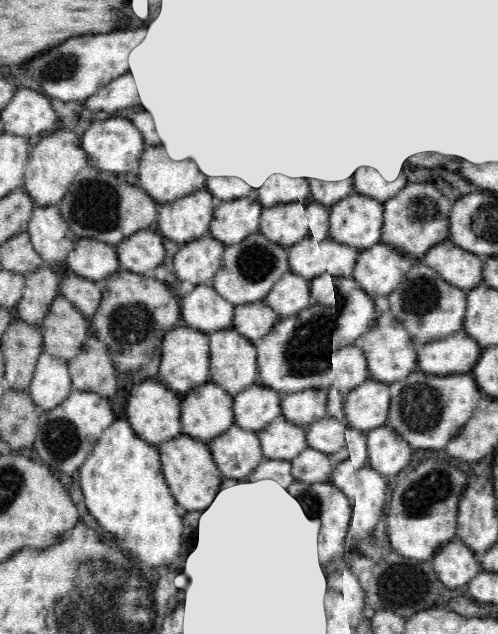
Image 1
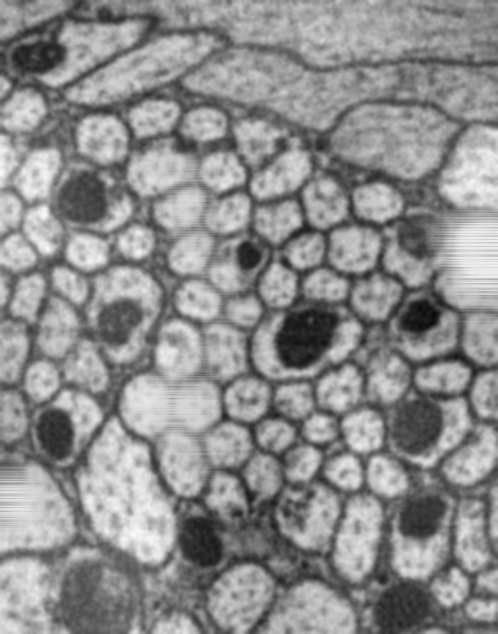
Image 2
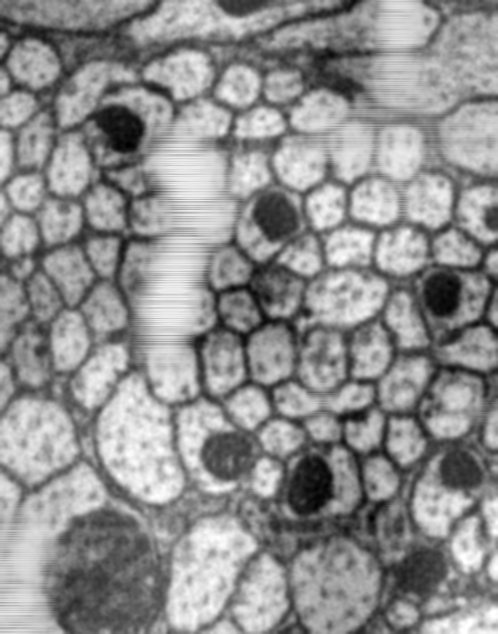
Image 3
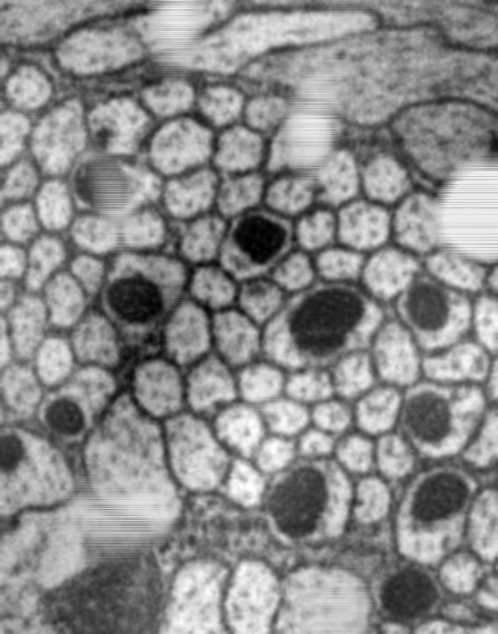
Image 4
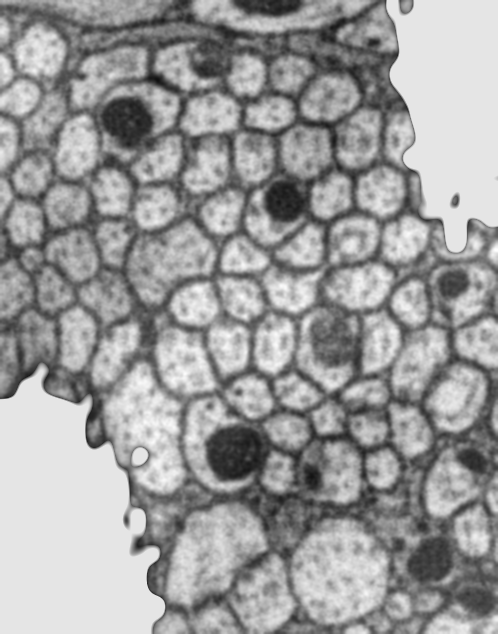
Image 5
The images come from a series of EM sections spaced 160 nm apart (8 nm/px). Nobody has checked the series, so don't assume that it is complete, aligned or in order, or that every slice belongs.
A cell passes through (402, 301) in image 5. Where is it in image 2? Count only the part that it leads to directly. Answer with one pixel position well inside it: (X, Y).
(388, 377)

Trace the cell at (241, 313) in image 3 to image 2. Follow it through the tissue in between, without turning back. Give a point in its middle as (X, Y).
(227, 352)

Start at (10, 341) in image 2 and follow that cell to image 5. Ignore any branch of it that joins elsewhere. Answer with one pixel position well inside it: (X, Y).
(54, 292)

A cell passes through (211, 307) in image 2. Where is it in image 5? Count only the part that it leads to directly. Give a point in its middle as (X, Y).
(239, 256)

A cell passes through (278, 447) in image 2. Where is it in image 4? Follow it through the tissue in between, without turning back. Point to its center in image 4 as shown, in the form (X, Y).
(285, 417)

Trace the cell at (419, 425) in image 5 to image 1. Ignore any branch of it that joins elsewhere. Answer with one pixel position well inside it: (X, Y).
(388, 453)

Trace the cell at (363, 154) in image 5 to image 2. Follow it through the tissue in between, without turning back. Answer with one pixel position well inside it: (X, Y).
(326, 203)

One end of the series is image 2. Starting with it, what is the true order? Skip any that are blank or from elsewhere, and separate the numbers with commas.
2, 1, 4, 3, 5

